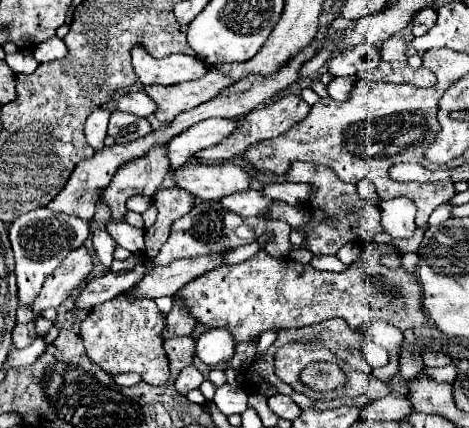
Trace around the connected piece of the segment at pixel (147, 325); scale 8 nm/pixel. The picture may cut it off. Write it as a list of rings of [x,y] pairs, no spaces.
[[[117,296],[105,304],[95,306],[81,322],[81,338],[85,342],[87,356],[109,374],[137,372],[147,384],[165,384],[169,378],[167,356],[163,350],[161,332],[165,318],[153,300],[127,300]]]

